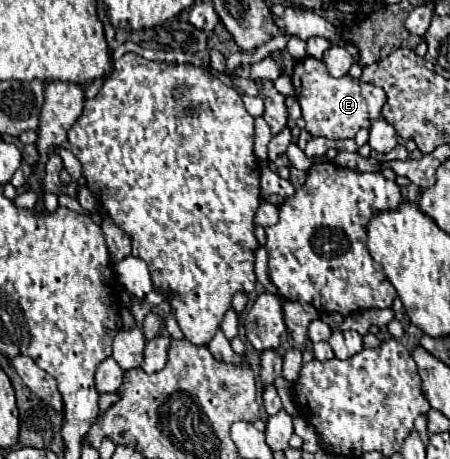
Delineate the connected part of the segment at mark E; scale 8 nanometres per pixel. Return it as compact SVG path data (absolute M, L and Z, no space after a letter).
M311 56L295 64L295 72L291 78L295 96L303 110L303 118L307 122L305 130L311 136L323 136L329 140L355 138L355 132L359 128L371 128L371 124L381 116L381 108L387 100L381 88L355 80L349 74L343 78L333 78L321 60Z

